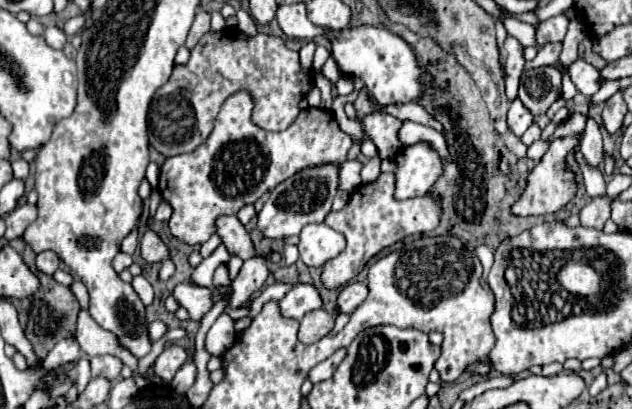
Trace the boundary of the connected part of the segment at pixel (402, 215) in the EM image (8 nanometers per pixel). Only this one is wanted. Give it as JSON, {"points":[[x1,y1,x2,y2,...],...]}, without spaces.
{"points":[[392,172,380,174,376,182,360,186,350,196,350,202,342,210,326,216,324,222,346,238,344,252,324,264,322,280,328,288,340,288,340,286,348,284,352,278,356,278,360,274,360,270,366,266,366,262,372,256,376,256,382,248,392,246,394,242,402,240,406,234,424,234,438,226,438,222,440,222,438,200,434,200,432,196,424,196,424,198,396,202,396,198,392,198,392,194,394,194]]}

